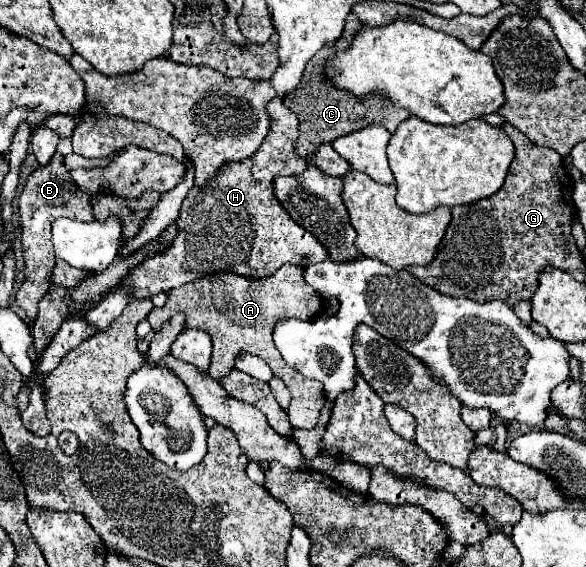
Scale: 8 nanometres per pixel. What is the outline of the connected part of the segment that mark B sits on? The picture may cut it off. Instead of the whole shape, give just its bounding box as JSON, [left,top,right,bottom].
[16,154,94,322]

